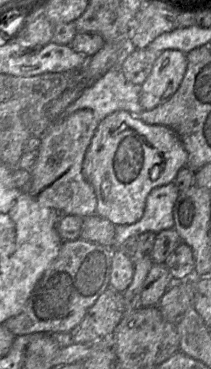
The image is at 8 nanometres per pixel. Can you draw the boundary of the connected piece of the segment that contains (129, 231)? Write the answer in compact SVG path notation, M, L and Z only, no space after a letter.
M173 183L153 189L147 196L142 218L138 222L131 225L115 226L114 245L105 247L113 247L117 249L127 239L137 238L144 232L153 232L157 234L163 230L172 229L174 227L173 208L178 196L179 191Z

